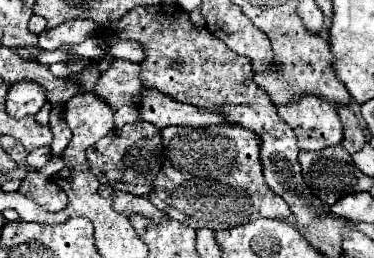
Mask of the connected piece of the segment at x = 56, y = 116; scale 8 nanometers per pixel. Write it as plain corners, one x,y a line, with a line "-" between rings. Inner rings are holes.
52,108
50,128
52,128
52,134
54,134
54,142
50,144
52,156
60,156
62,150
66,150
66,146
70,144
70,138
72,138
72,132
66,126
66,120
64,120
64,114
60,112
60,108

